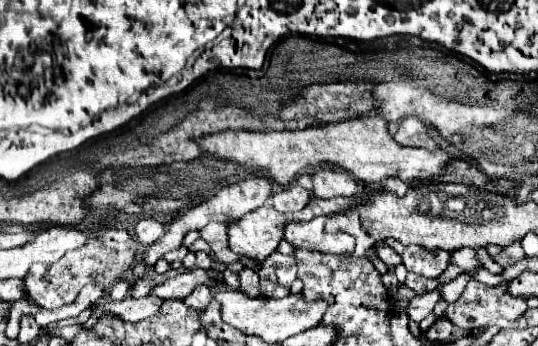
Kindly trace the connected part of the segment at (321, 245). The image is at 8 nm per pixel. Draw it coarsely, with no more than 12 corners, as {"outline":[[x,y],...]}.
{"outline":[[326,218],[290,222],[284,240],[314,252],[352,252],[350,234],[328,234]]}

